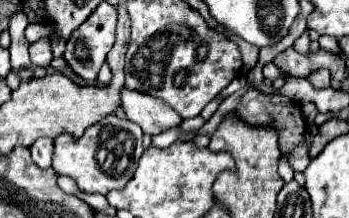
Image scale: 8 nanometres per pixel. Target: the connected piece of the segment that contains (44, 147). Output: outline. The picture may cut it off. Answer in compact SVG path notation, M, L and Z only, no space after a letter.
M37 139L37 143L33 143L31 155L33 161L41 167L41 169L49 169L53 165L53 139Z

